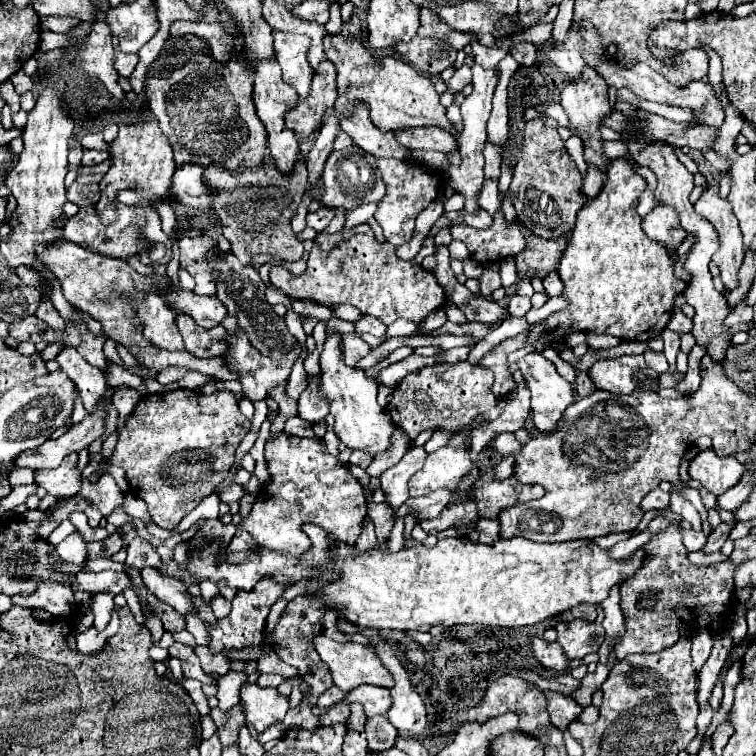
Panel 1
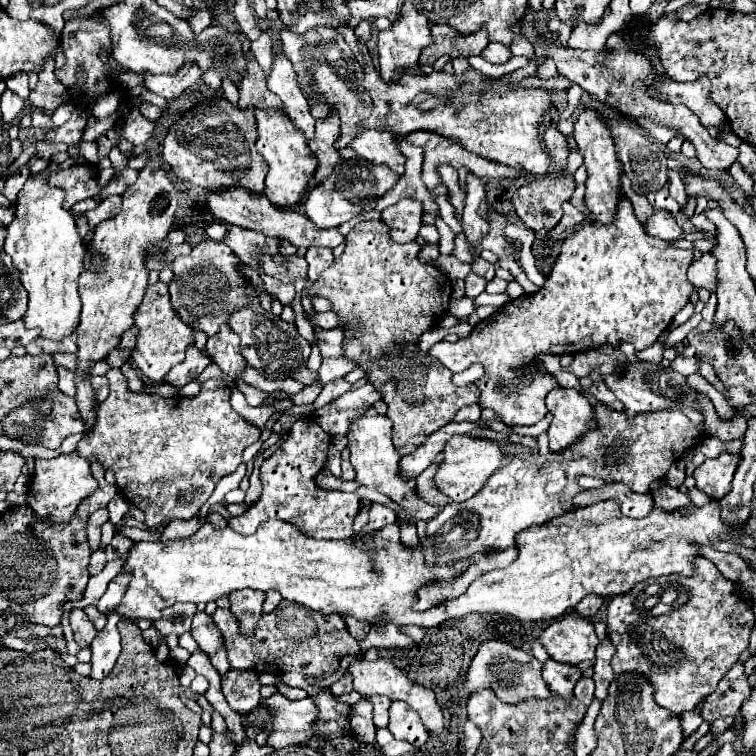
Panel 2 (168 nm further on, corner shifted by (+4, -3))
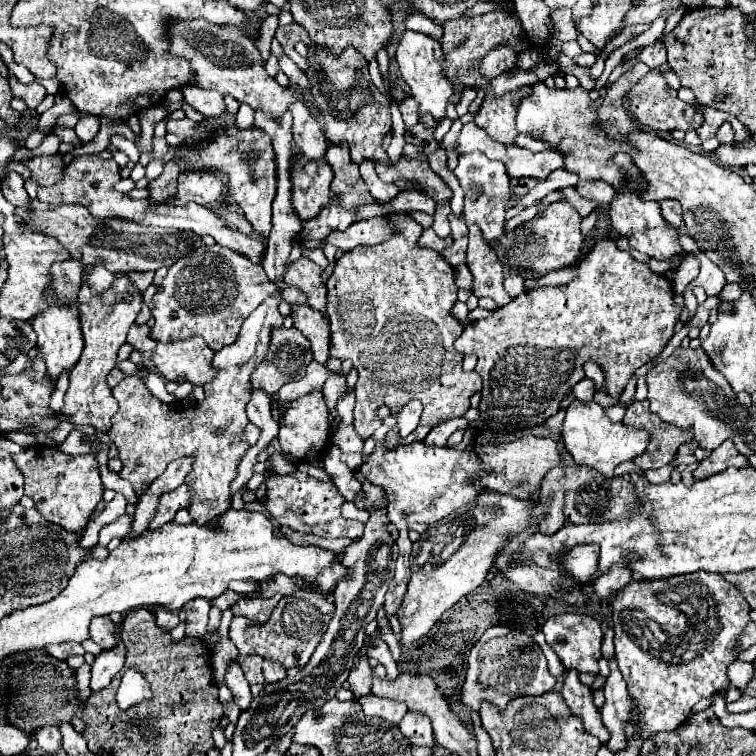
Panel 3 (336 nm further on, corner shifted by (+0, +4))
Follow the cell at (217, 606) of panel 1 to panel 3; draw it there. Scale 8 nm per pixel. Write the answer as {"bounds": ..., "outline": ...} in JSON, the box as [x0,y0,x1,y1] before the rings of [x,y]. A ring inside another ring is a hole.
{"bounds":[230,591,334,669],"outline":[[[294,591],[280,599],[280,603],[270,613],[266,623],[252,623],[246,617],[238,615],[230,623],[230,641],[236,645],[240,655],[260,655],[268,661],[278,661],[284,669],[302,667],[310,661],[314,649],[318,647],[322,635],[328,629],[328,623],[334,615],[334,603],[316,591]]]}

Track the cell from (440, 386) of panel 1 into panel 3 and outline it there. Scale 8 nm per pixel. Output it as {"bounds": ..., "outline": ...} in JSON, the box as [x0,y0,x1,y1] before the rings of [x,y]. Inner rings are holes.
{"bounds":[328,211,482,449],"outline":[[[406,211],[390,213],[390,223],[394,223],[396,231],[386,243],[378,243],[374,247],[354,247],[336,259],[334,273],[330,275],[328,287],[328,317],[332,327],[332,343],[330,355],[340,361],[350,359],[354,369],[358,371],[358,383],[354,387],[356,407],[354,407],[354,425],[356,433],[362,439],[368,439],[381,426],[377,416],[380,405],[388,405],[396,415],[406,403],[412,399],[422,401],[424,411],[418,427],[400,441],[400,437],[388,434],[386,446],[395,449],[400,443],[408,445],[412,441],[422,441],[430,429],[442,421],[462,417],[470,409],[470,397],[482,389],[480,375],[468,375],[462,371],[462,355],[454,349],[454,341],[462,333],[462,325],[452,317],[452,305],[456,303],[456,283],[452,265],[436,251],[418,247],[418,239],[422,235],[422,225],[414,223]]]}

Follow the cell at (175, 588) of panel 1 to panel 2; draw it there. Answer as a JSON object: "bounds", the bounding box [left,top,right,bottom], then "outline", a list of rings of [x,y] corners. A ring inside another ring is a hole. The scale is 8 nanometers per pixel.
{"bounds":[190,612,230,676],"outline":[[[196,612],[190,632],[192,632],[192,638],[198,642],[198,646],[210,656],[210,662],[216,668],[216,672],[220,676],[228,674],[230,672],[230,664],[226,660],[224,638],[222,638],[222,632],[216,628],[214,620],[204,612]]]}

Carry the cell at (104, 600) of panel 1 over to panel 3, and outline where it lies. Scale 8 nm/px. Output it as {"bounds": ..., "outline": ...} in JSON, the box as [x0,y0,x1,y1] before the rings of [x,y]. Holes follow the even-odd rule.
{"bounds":[90,635,126,691],"outline":[[[118,635],[116,647],[112,647],[110,651],[102,651],[94,659],[92,683],[90,683],[92,691],[100,691],[102,687],[106,687],[112,681],[112,677],[124,667],[124,657],[126,657],[126,647]]]}

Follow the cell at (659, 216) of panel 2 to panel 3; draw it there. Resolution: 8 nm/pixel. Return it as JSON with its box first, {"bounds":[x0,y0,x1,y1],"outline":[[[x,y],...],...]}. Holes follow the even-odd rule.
{"bounds":[660,199,682,229],"outline":[[[666,199],[666,201],[660,203],[660,207],[662,207],[662,217],[664,217],[664,221],[666,221],[670,227],[678,229],[678,227],[682,225],[682,207],[680,207],[680,203],[678,203],[678,201],[672,201],[672,199]]]}

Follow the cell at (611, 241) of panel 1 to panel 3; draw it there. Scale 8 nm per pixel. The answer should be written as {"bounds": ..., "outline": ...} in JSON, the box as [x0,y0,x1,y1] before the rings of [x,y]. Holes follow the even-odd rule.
{"bounds":[454,237,682,429],"outline":[[[600,237],[594,241],[594,245],[590,247],[590,251],[586,255],[582,255],[582,259],[576,263],[576,279],[572,279],[570,283],[566,285],[558,285],[558,287],[538,287],[538,289],[530,289],[530,291],[522,291],[516,299],[512,299],[512,303],[504,305],[504,307],[498,307],[492,311],[490,317],[486,319],[480,319],[480,321],[474,321],[470,325],[464,327],[464,333],[458,337],[458,341],[454,343],[456,351],[462,353],[462,355],[476,355],[478,357],[478,365],[476,365],[476,373],[486,379],[486,383],[482,383],[482,401],[480,401],[480,417],[482,421],[490,427],[490,429],[522,429],[522,427],[534,427],[534,425],[540,425],[544,419],[552,417],[554,413],[558,413],[560,409],[560,399],[578,383],[584,379],[584,371],[582,371],[582,365],[586,361],[594,361],[598,363],[604,373],[606,373],[606,391],[612,395],[612,397],[618,397],[626,383],[632,379],[634,371],[638,367],[642,367],[644,363],[648,363],[648,359],[652,359],[654,355],[658,355],[666,341],[672,337],[674,333],[674,325],[682,313],[682,305],[676,305],[674,303],[674,287],[672,283],[660,275],[660,273],[654,273],[648,263],[640,263],[636,261],[630,253],[624,253],[618,249],[616,245],[616,237]]]}

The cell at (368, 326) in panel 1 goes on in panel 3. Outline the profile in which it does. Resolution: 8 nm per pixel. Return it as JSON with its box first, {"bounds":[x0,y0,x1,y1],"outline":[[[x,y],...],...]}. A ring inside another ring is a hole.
{"bounds":[150,245,306,351],"outline":[[[222,245],[200,247],[180,257],[168,269],[162,289],[154,295],[154,325],[150,337],[156,341],[172,341],[200,335],[210,349],[218,351],[224,345],[234,343],[244,319],[274,293],[280,293],[290,305],[306,303],[306,295],[302,295],[298,287],[278,287],[278,283],[270,283],[262,265],[252,263],[246,255],[238,255],[238,251],[230,251]]]}

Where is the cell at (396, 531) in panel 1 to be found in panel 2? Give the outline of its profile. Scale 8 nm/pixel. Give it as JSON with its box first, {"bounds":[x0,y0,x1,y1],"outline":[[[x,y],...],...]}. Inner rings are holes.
{"bounds":[400,522,419,547],"outline":[[[403,522],[400,526],[400,540],[405,546],[414,547],[419,544],[415,522]]]}

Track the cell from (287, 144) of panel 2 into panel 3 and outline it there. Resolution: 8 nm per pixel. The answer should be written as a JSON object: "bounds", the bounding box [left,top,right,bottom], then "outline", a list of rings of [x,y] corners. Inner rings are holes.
{"bounds":[290,153,332,221],"outline":[[[294,153],[290,159],[290,183],[292,183],[292,207],[296,215],[306,221],[314,217],[322,205],[328,203],[332,169],[324,159],[310,159],[300,163],[302,155]]]}

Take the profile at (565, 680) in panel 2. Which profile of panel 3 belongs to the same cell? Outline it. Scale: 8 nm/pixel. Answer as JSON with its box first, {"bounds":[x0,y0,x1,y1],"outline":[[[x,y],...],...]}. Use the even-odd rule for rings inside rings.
{"bounds":[560,669,610,745],"outline":[[[575,669],[564,671],[564,684],[560,693],[562,693],[566,705],[570,707],[570,711],[574,715],[580,715],[584,719],[584,729],[588,733],[592,733],[594,737],[598,737],[602,741],[602,745],[606,745],[610,733],[602,725],[600,713],[598,713],[596,705],[592,703],[592,691],[590,691],[590,687],[582,685],[580,679],[578,679],[578,675],[580,673]]]}

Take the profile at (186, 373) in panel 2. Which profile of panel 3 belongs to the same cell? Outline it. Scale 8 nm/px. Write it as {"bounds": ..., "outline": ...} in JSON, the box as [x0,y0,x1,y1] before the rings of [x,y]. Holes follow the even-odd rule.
{"bounds":[166,379,192,399],"outline":[[[182,379],[182,381],[168,381],[166,389],[172,395],[176,395],[178,399],[186,399],[190,395],[190,391],[192,391],[192,383],[186,383],[186,379]]]}

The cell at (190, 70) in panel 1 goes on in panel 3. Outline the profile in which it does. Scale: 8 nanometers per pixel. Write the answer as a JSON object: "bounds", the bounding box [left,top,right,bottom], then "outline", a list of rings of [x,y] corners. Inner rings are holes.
{"bounds":[178,123,276,237],"outline":[[[234,123],[214,129],[214,135],[178,149],[178,159],[190,169],[214,171],[222,173],[228,179],[228,193],[244,211],[246,219],[252,227],[268,237],[270,233],[270,215],[272,215],[272,199],[276,195],[276,167],[274,167],[274,149],[270,147],[270,135],[266,131],[250,127],[238,129]]]}

